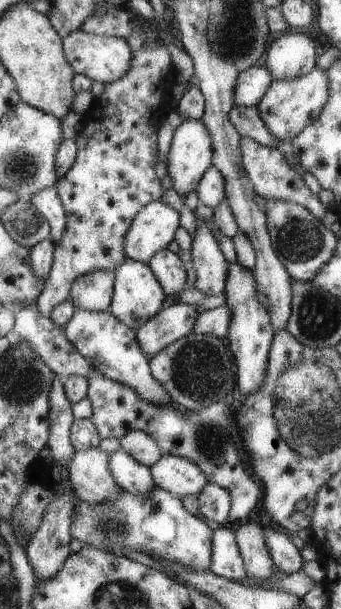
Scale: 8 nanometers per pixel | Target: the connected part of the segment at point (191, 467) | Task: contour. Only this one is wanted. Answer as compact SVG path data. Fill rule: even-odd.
M162 454L149 470L155 487L178 497L196 495L207 483L199 466L185 457Z

